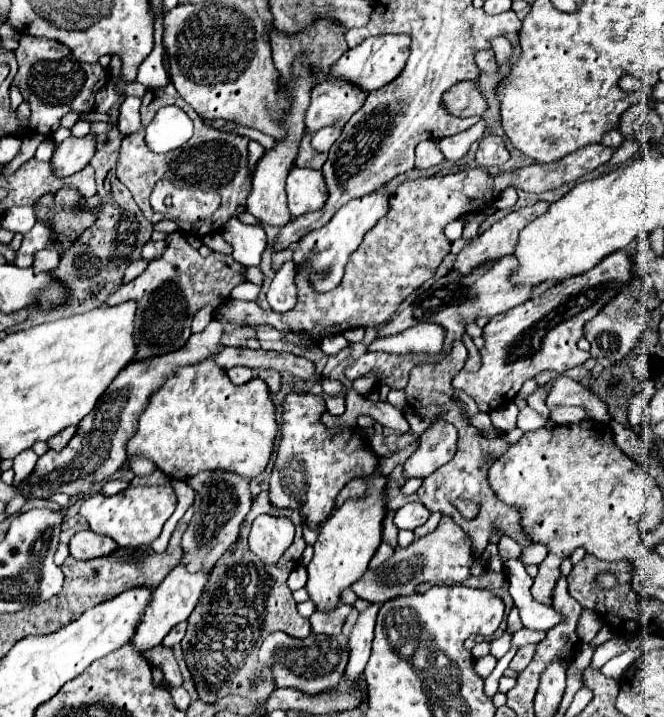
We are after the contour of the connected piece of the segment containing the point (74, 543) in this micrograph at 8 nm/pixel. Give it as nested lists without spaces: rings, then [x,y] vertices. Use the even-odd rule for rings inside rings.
[[[80,531],[70,539],[70,555],[74,559],[98,559],[104,555],[112,555],[118,545],[114,539],[106,535],[96,535],[94,531]]]

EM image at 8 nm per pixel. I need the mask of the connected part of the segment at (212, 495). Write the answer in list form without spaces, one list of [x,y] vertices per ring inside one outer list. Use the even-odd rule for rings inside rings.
[[[204,471],[188,479],[188,485],[198,493],[202,505],[198,507],[200,511],[194,513],[182,537],[182,547],[184,547],[182,561],[188,565],[188,571],[210,569],[224,555],[224,551],[228,551],[228,547],[238,539],[242,521],[252,507],[252,495],[246,479],[226,471]]]

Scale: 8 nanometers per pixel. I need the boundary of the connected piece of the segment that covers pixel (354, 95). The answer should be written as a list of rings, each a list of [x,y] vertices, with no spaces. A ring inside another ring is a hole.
[[[324,81],[312,89],[312,103],[306,111],[306,129],[320,131],[326,125],[344,127],[362,107],[366,93],[346,81]]]

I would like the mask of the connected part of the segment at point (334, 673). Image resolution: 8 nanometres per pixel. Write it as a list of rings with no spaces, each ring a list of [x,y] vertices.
[[[276,631],[264,639],[258,651],[258,661],[262,667],[270,669],[276,687],[292,687],[302,691],[304,695],[318,695],[334,689],[340,683],[348,661],[348,637],[328,637],[312,633],[306,639],[296,639],[282,631]]]

